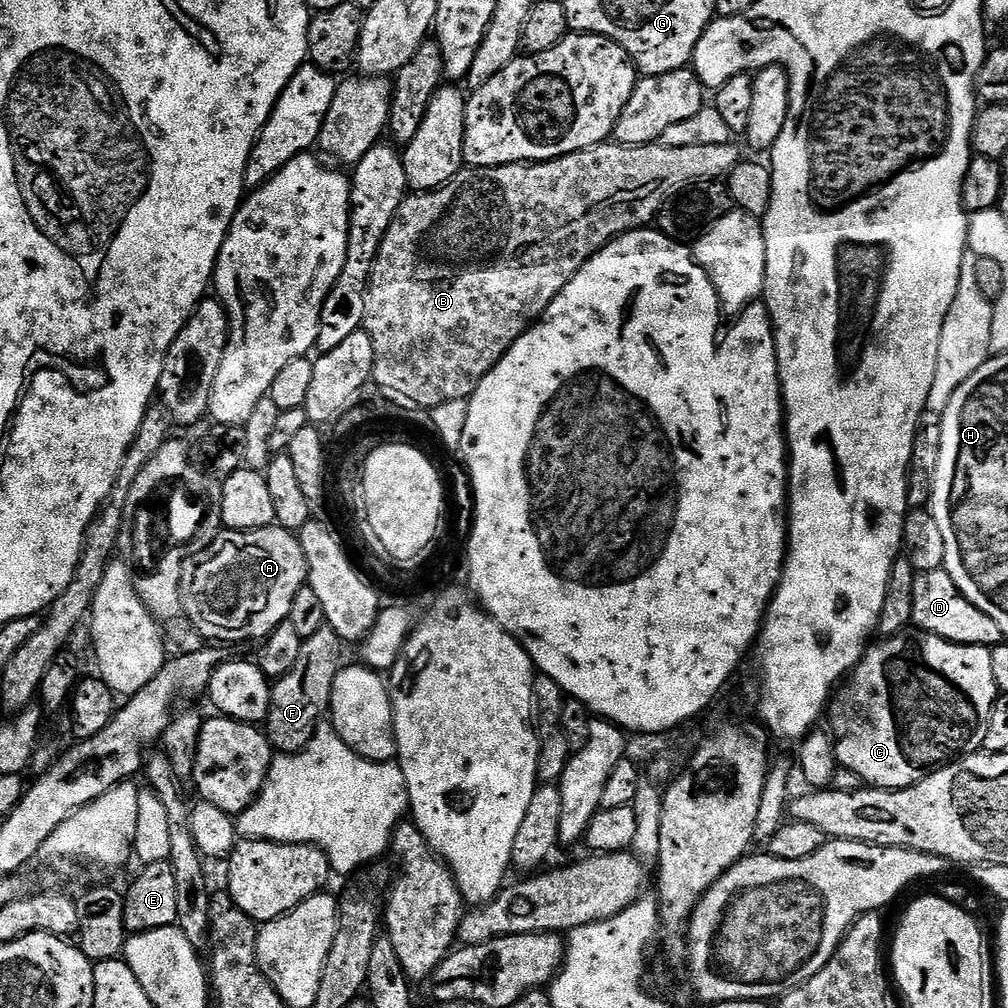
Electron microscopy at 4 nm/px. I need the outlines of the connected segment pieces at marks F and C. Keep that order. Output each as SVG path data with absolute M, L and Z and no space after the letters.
M327 626L317 630L312 637L302 640L302 650L298 650L298 662L294 662L294 670L272 684L266 735L277 753L301 752L329 715L334 678L342 667L340 647L342 641L335 630Z
M905 630L898 636L890 636L879 641L881 644L873 643L860 657L855 668L848 673L846 679L835 689L830 703L826 708L826 720L829 720L832 741L836 743L836 762L839 767L852 771L865 785L889 790L909 788L918 782L922 782L932 772L944 768L954 760L973 755L984 747L986 738L986 726L996 705L998 695L994 686L994 673L990 670L990 651L979 648L973 644L955 644L949 640L943 640L937 636L931 636L929 632L919 630Z

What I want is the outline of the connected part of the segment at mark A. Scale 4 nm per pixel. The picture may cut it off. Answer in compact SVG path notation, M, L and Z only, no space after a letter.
M273 526L249 532L221 530L210 547L190 556L181 571L180 602L187 622L201 637L220 646L244 644L247 640L263 642L283 620L288 619L290 606L298 590L308 584L308 563L297 533Z

